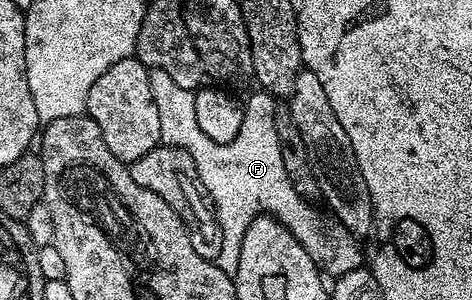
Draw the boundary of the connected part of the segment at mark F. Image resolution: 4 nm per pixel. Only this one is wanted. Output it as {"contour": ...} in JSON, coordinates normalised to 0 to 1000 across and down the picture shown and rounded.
{"contour":[[[333,223],[318,240],[320,317],[328,330],[328,357],[337,357],[337,437],[347,480],[377,483],[381,497],[392,497],[413,530],[413,557],[422,570],[426,600],[424,627],[439,647],[447,693],[464,757],[472,770],[472,837],[464,837],[458,880],[475,910],[487,917],[500,913],[506,850],[511,847],[511,813],[515,783],[523,757],[551,710],[583,723],[591,743],[600,743],[633,797],[638,820],[659,850],[659,863],[672,880],[674,897],[691,913],[699,910],[699,927],[712,930],[725,923],[735,903],[752,903],[767,893],[765,830],[758,793],[737,777],[722,747],[710,730],[680,740],[680,723],[653,683],[648,660],[625,637],[621,600],[612,590],[608,557],[600,557],[600,503],[587,460],[587,407],[583,400],[583,337],[572,313],[559,303],[536,310],[528,323],[528,340],[517,340],[519,393],[506,423],[506,450],[489,477],[456,477],[430,450],[422,410],[413,397],[413,330],[411,300],[390,297],[371,260],[369,247],[356,227]]]}

